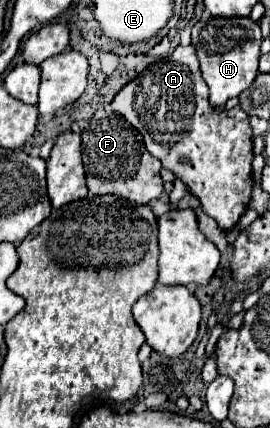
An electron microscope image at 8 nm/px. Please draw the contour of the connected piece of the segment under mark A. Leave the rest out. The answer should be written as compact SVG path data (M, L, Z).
M177 47L171 55L149 65L115 95L111 107L143 135L147 151L187 185L189 193L193 193L201 201L201 209L209 217L213 217L221 229L227 231L239 221L249 205L253 189L253 131L249 129L249 117L245 111L241 111L241 107L217 111L209 105L207 85L201 77L199 59L193 47Z

